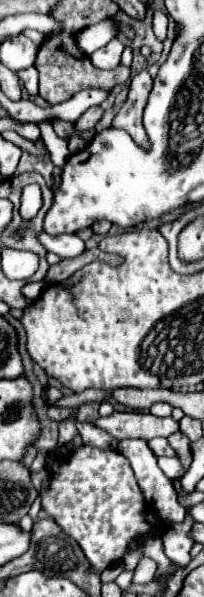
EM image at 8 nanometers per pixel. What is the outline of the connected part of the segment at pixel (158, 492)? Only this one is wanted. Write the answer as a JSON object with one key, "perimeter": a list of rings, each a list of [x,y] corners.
{"perimeter":[[[122,440],[118,450],[130,460],[134,475],[146,502],[162,516],[166,524],[182,522],[186,518],[186,510],[176,500],[176,490],[172,482],[164,476],[164,472],[156,464],[156,456],[152,454],[146,440]]]}

